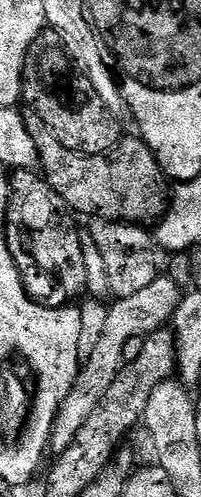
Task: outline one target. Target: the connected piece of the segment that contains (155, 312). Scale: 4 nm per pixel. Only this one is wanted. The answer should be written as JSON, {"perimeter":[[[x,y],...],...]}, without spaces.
{"perimeter":[[[158,276],[155,280],[151,280],[151,284],[147,284],[147,288],[134,292],[126,298],[118,298],[112,303],[114,306],[110,308],[109,315],[101,326],[101,335],[90,350],[88,347],[81,369],[77,372],[77,379],[71,390],[67,392],[53,421],[49,450],[54,455],[67,452],[67,448],[71,448],[75,436],[79,434],[79,428],[86,423],[87,416],[94,411],[99,400],[107,394],[107,388],[111,388],[111,380],[115,380],[115,376],[127,358],[127,354],[124,354],[121,349],[132,338],[144,340],[149,334],[168,327],[173,321],[175,308],[181,302],[182,293],[182,287],[172,276]]]}

